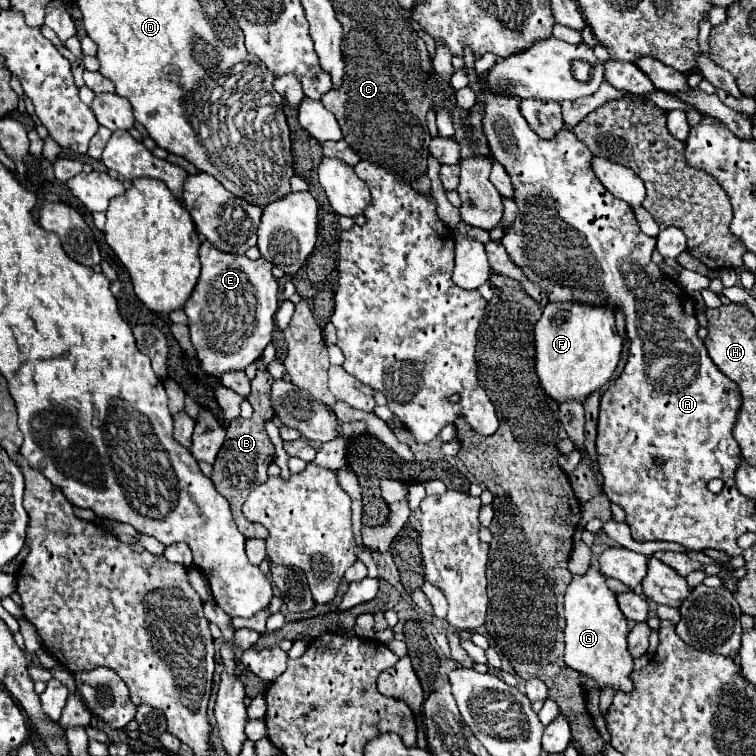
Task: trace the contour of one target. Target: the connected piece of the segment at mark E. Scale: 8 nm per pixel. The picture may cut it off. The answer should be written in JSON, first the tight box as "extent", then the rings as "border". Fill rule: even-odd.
{"extent":[184,241,278,379],"border":[[[208,241],[200,245],[200,263],[202,273],[190,301],[184,303],[184,313],[188,315],[188,331],[190,341],[194,345],[196,357],[200,359],[200,367],[206,375],[220,379],[226,371],[244,371],[250,363],[258,361],[264,347],[272,341],[272,333],[276,331],[274,315],[278,311],[278,281],[272,275],[272,263],[266,259],[252,261],[246,255],[232,255],[214,249]]]}

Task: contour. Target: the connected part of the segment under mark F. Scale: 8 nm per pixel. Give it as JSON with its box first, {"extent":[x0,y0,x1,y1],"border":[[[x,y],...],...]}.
{"extent":[536,303,622,399],"border":[[[548,303],[536,325],[536,371],[544,391],[556,399],[580,399],[604,387],[622,351],[622,337],[614,323],[612,307],[588,307],[586,303]]]}

